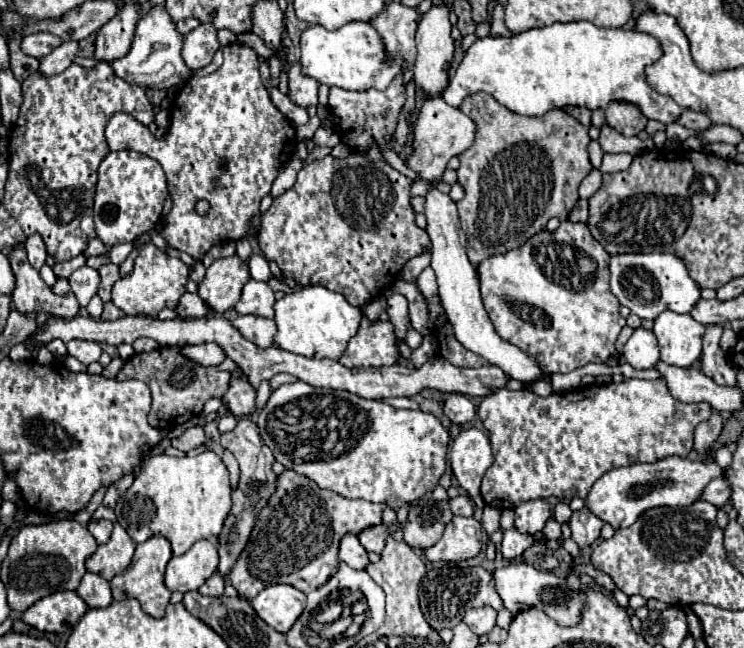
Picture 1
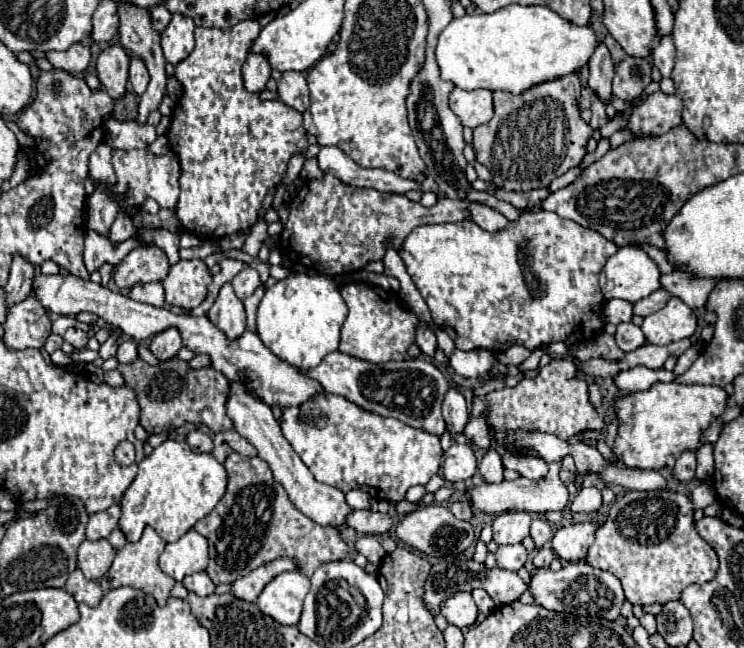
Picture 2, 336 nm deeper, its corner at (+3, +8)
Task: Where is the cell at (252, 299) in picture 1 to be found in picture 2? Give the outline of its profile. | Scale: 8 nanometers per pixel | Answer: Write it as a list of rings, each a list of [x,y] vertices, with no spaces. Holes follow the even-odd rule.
[[[246,265],[234,279],[232,279],[232,287],[234,293],[238,295],[238,299],[246,299],[250,297],[258,287],[260,287],[260,275],[254,267]]]

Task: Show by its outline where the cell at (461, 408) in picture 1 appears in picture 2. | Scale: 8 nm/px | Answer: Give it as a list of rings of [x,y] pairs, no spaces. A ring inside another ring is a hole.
[[[448,389],[442,405],[442,415],[446,421],[446,429],[452,433],[462,433],[468,423],[468,409],[466,399],[458,389]]]

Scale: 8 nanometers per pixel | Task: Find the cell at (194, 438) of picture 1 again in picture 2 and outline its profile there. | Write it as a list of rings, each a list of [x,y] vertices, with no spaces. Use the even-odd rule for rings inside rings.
[[[198,429],[186,433],[186,443],[190,445],[190,449],[192,449],[194,453],[212,453],[212,449],[214,449],[212,439],[210,439],[206,433],[198,431]]]

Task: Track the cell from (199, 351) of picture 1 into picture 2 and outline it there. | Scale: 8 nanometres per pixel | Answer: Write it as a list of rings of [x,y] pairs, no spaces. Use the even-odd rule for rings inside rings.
[[[166,329],[154,335],[150,343],[150,351],[158,357],[158,361],[168,361],[178,355],[178,351],[184,347],[184,341],[176,329]]]

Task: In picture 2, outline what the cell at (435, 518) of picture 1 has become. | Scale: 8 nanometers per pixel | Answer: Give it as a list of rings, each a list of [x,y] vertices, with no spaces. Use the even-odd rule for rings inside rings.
[[[354,511],[348,517],[348,525],[356,529],[358,533],[370,533],[370,535],[382,535],[388,533],[394,525],[394,519],[390,513],[378,513],[378,511]]]

